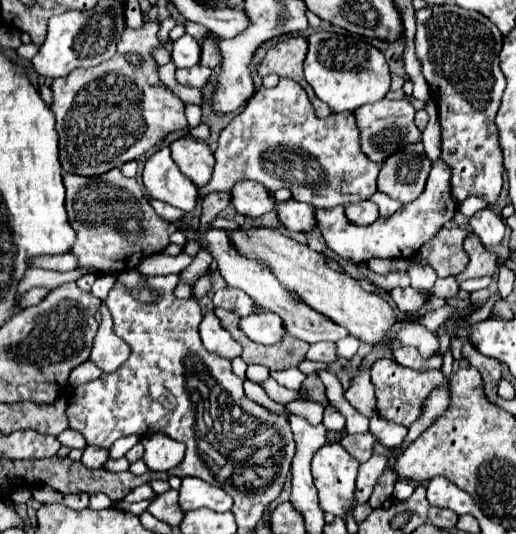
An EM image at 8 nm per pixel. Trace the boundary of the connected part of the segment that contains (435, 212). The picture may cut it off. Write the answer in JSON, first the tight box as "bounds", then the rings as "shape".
{"bounds":[316,161,456,261],"shape":[[[436,161],[432,165],[426,189],[420,195],[420,199],[404,205],[394,215],[384,217],[384,219],[380,217],[372,225],[358,226],[348,221],[344,212],[345,207],[342,205],[334,207],[330,211],[316,209],[318,229],[322,231],[326,245],[350,261],[362,261],[362,259],[372,259],[372,257],[382,257],[382,259],[404,257],[404,259],[408,259],[408,257],[416,255],[418,247],[422,247],[426,241],[430,241],[442,229],[442,225],[452,219],[452,215],[456,211],[456,203],[450,199],[448,177],[450,177],[450,169],[442,161]]]}

